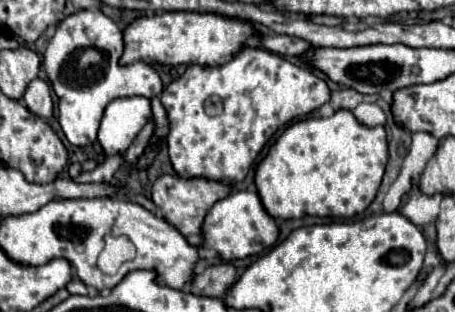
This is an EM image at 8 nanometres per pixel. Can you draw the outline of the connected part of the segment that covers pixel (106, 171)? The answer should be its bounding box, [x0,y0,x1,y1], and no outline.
[74,154,124,183]

